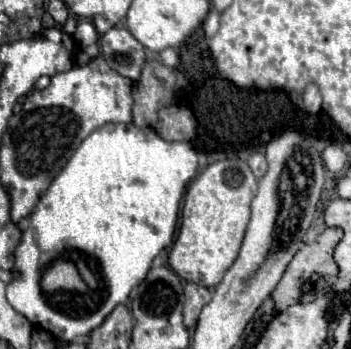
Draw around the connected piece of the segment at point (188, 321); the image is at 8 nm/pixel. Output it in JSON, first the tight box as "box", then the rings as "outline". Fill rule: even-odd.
{"box":[184,284,212,332],"outline":[[[186,284],[184,294],[186,294],[184,324],[192,332],[196,328],[196,322],[198,322],[198,316],[202,312],[202,308],[210,302],[212,292],[208,288],[204,288],[204,286],[198,286],[198,284]]]}

